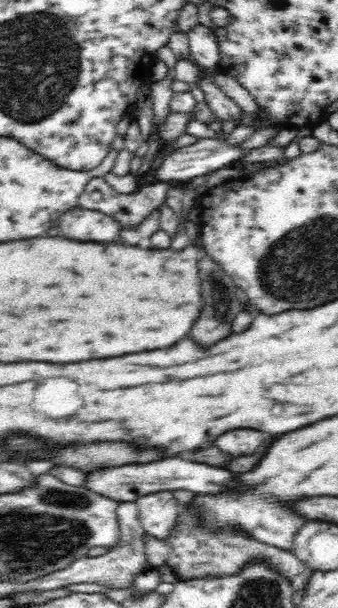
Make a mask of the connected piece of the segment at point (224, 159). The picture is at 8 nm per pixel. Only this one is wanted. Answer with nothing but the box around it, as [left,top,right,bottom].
[145,126,265,183]

